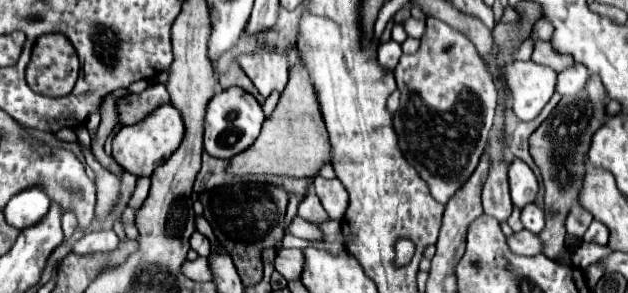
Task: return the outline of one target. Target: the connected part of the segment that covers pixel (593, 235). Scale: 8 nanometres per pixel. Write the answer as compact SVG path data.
M593 221L593 223L589 225L589 229L587 229L587 233L583 235L583 241L587 241L587 243L607 245L607 241L609 241L609 231L607 231L607 227L605 227L603 223Z

